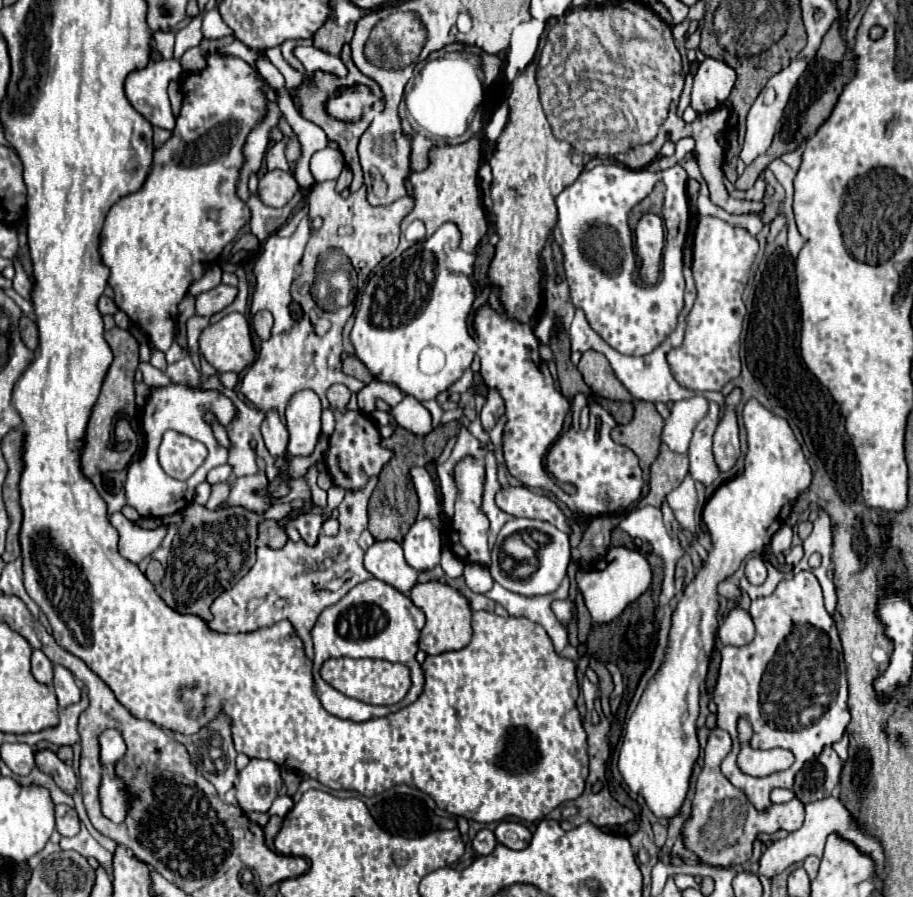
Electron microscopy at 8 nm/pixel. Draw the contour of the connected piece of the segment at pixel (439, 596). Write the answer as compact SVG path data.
M440 580L418 582L410 590L410 598L426 614L426 626L422 628L422 634L420 634L420 650L424 650L426 654L442 654L448 650L460 650L470 642L472 610L466 596L458 588L448 586L446 582L440 582Z

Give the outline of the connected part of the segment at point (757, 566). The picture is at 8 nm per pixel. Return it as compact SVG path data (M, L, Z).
M750 558L746 562L746 570L744 572L746 572L746 578L748 578L750 584L762 584L766 580L766 566L758 558Z

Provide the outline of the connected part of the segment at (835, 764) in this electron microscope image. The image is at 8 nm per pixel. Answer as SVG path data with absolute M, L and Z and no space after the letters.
M824 748L818 758L808 760L794 778L792 792L802 804L830 796L840 782L842 762L832 748Z

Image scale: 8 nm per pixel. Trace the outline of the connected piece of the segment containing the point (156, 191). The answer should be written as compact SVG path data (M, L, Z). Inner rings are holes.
M220 52L208 54L206 66L204 66L202 70L190 72L190 74L186 76L186 80L184 80L184 84L182 84L182 92L184 92L184 98L182 98L180 114L178 114L178 118L176 118L176 126L174 126L174 130L172 130L172 138L166 140L166 142L154 152L152 168L150 168L150 172L148 172L148 176L146 176L142 188L140 188L138 192L132 192L132 194L128 194L128 196L124 196L122 200L118 200L118 202L110 208L110 212L106 214L106 220L104 220L102 234L100 234L100 258L102 258L102 264L110 270L110 280L108 280L108 284L110 284L112 290L114 290L114 302L118 304L120 310L124 310L124 312L130 316L130 320L132 320L136 326L140 326L140 328L148 334L148 338L150 338L150 342L154 344L154 348L158 348L158 350L162 350L162 352L166 352L166 350L170 348L170 344L174 342L174 326L176 326L176 316L178 316L178 304L180 304L182 298L186 296L188 288L190 288L196 280L200 280L200 278L206 274L206 270L208 270L208 268L216 262L216 258L220 256L222 248L224 248L226 244L230 244L230 242L236 238L238 230L240 230L244 224L250 222L250 210L248 210L246 204L240 200L240 196L238 196L238 192L236 192L236 184L238 184L238 180L240 180L240 170L242 170L242 164L244 164L244 152L242 152L242 148L244 148L244 144L246 144L246 138L248 138L248 134L256 128L256 124L260 124L262 118L266 116L264 78L258 76L258 70L256 70L254 66L250 66L248 62L244 62L242 58L236 58L236 56L232 56L232 54L220 54ZM206 210L214 210L214 214L216 214L216 218L212 220L212 224L214 224L212 230L214 230L214 232L188 232L188 230L192 230L192 224L190 224L190 228L188 228L188 222L196 216L196 212L198 212L198 214L204 214Z

